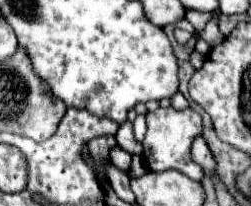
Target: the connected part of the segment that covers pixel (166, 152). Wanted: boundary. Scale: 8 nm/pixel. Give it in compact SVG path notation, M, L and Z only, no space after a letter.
M157 108L155 112L147 114L147 134L143 138L143 160L149 170L163 172L169 168L181 170L191 180L201 182L203 180L203 168L193 162L191 158L191 144L197 136L201 136L203 124L201 116L187 108L185 112L177 112L173 108Z

